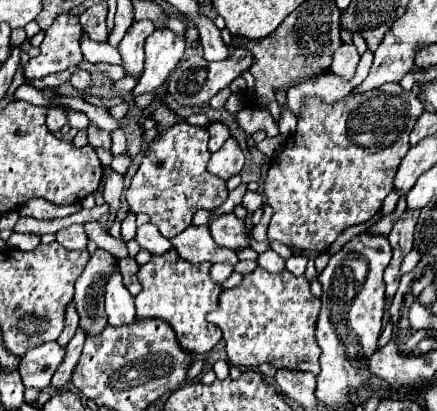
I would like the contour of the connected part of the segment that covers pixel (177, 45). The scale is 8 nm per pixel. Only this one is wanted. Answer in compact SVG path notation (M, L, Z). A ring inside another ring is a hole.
M156 29L146 39L146 61L144 61L144 73L138 79L138 85L134 87L132 95L156 91L168 75L174 71L178 61L182 59L186 49L184 37L176 35L170 29Z

